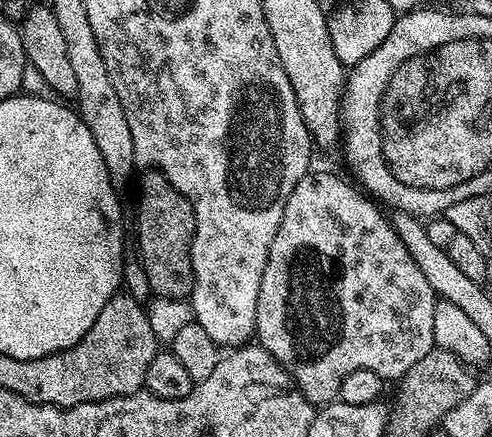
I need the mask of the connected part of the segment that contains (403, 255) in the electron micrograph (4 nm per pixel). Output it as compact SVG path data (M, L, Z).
M316 170L302 176L299 184L295 184L291 196L287 196L287 204L283 208L283 220L279 224L279 232L275 232L275 240L269 246L267 268L263 268L255 338L260 346L288 372L290 378L301 390L303 397L311 403L324 404L334 401L340 395L343 380L356 370L370 370L380 376L382 380L389 380L389 378L399 380L411 368L415 368L415 364L419 364L419 360L423 360L423 356L427 356L427 352L435 349L435 339L439 334L437 328L439 299L433 293L431 284L427 284L427 276L423 276L423 272L419 272L419 264L415 264L415 260L411 260L411 252L407 252L403 240L395 232L392 221L388 217L384 218L377 211L378 203L366 197L352 181L344 182L337 174Z

